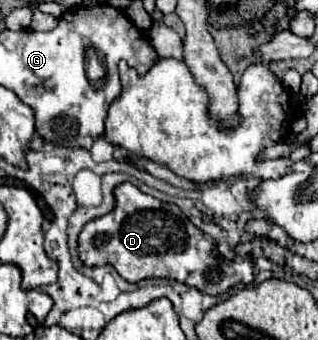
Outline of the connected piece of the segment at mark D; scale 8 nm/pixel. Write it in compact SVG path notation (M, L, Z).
M130 182L120 184L114 194L116 208L110 214L88 222L80 232L80 258L86 266L112 264L128 282L140 282L144 278L172 278L210 296L220 296L234 284L250 284L254 280L254 262L250 256L236 260L222 258L216 244L188 218L174 216L170 220L160 220L166 222L166 228L152 226L154 218L164 218L156 212L178 208L140 192Z

